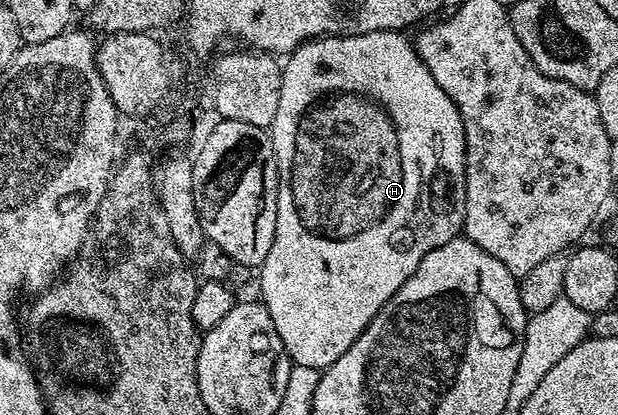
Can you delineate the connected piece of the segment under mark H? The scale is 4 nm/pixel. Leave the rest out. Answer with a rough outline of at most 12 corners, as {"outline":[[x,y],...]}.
{"outline":[[399,30],[282,65],[261,302],[292,365],[463,232],[467,131]]}

